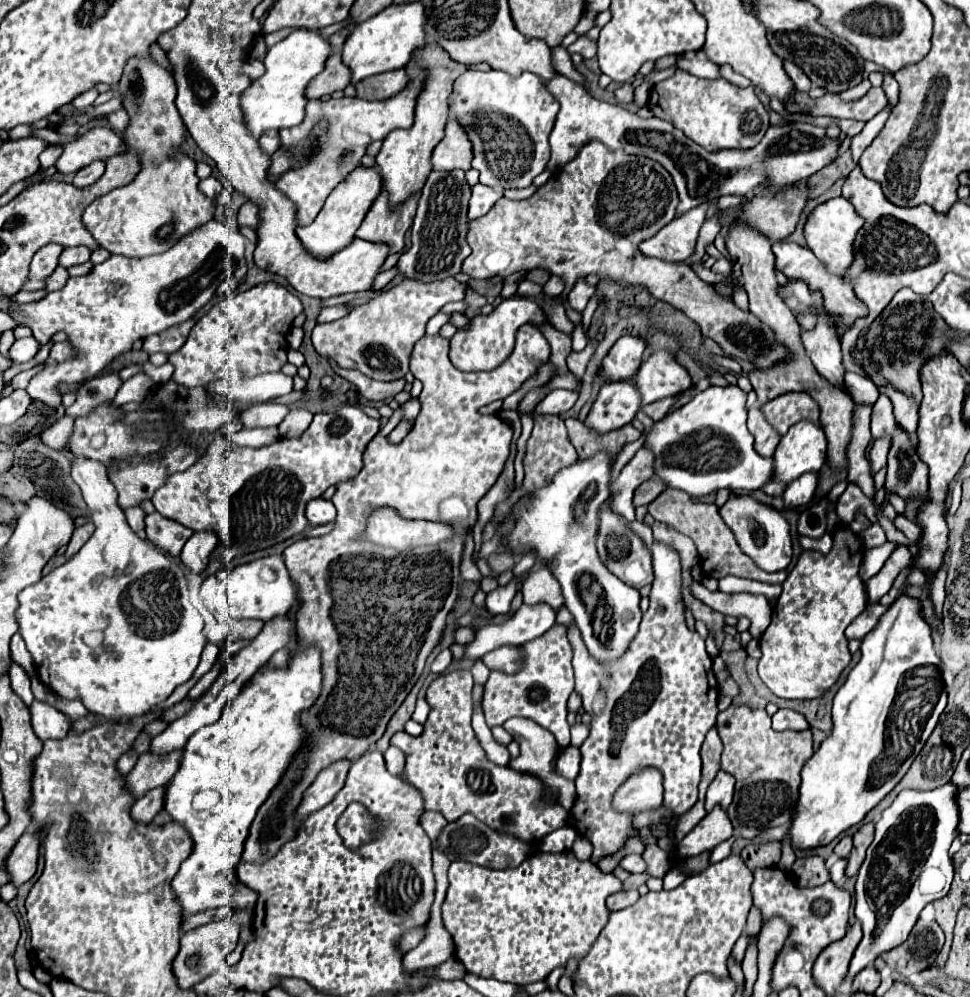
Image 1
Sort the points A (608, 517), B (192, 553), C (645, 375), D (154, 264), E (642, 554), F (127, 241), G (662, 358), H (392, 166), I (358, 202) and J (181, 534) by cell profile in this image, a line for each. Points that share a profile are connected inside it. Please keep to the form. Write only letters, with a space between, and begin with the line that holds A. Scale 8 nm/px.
A E
B
C G
D
F
H
I
J

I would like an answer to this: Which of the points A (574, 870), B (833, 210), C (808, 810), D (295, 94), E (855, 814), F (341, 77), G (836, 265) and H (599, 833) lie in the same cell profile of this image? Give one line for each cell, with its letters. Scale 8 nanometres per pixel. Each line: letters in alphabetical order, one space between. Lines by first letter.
A
B G
C E
D
F
H

